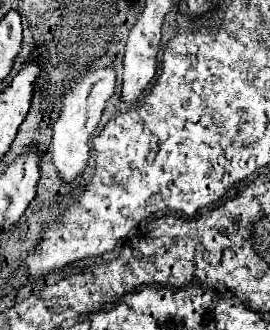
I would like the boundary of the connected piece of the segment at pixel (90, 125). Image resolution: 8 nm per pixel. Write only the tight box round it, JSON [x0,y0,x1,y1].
[52,68,116,184]

